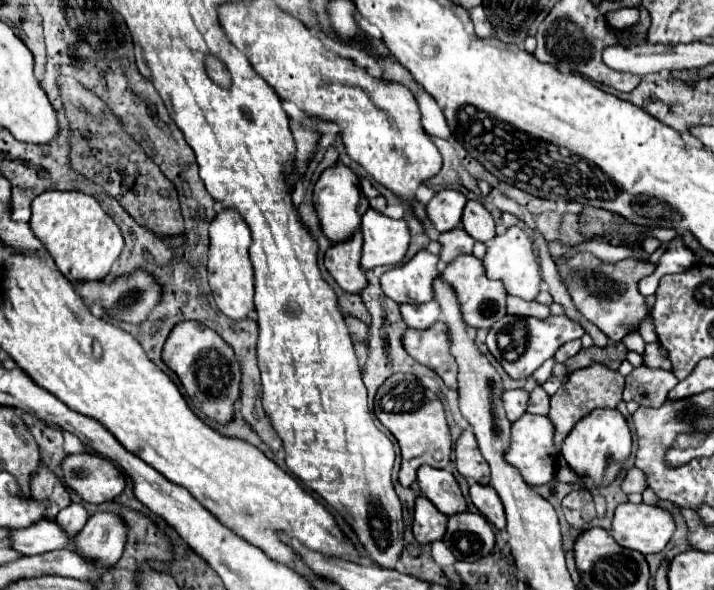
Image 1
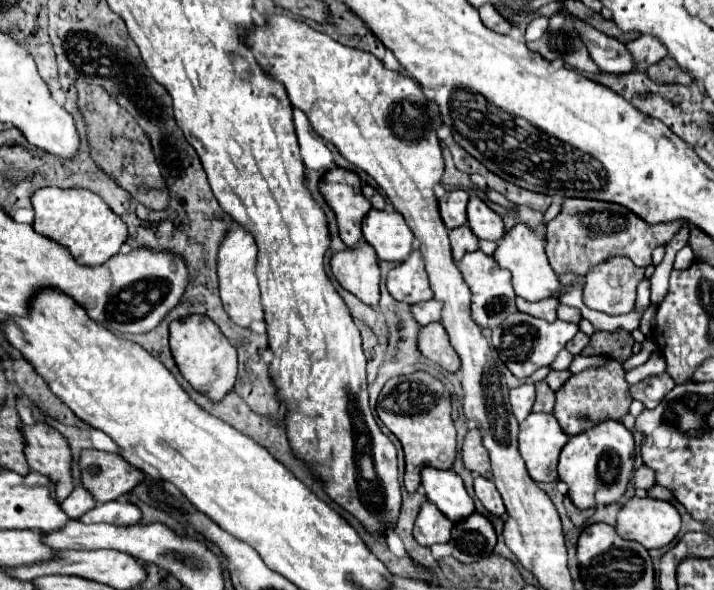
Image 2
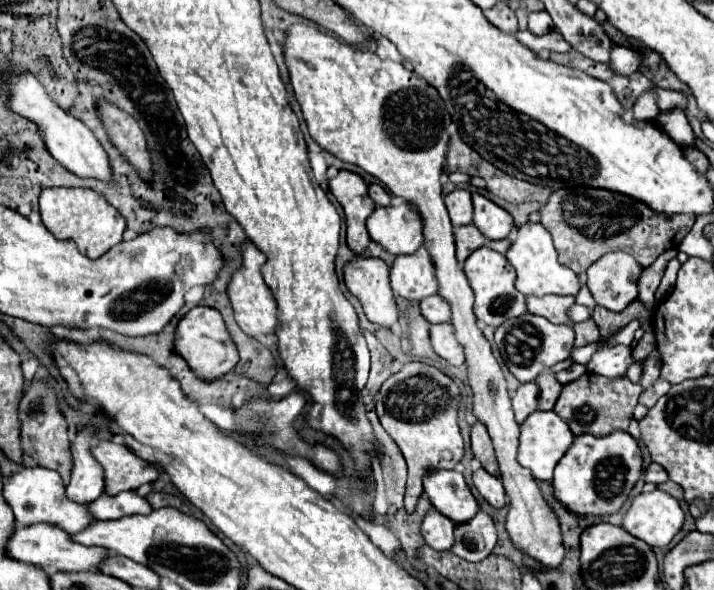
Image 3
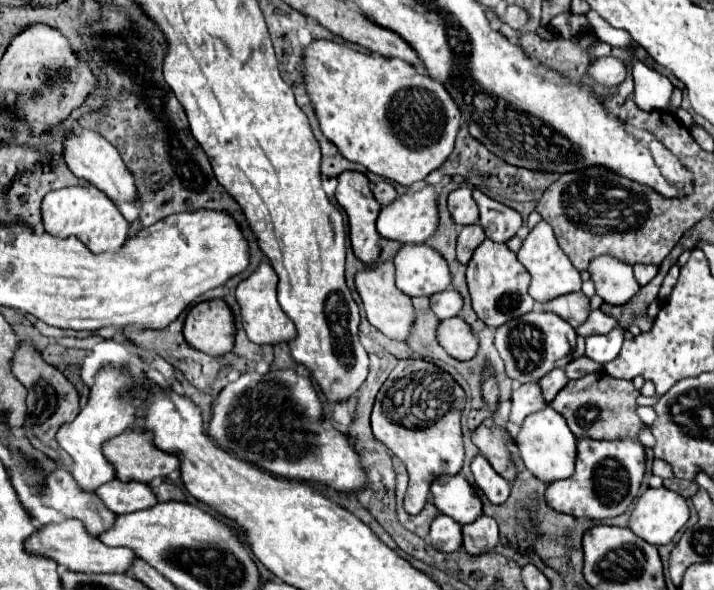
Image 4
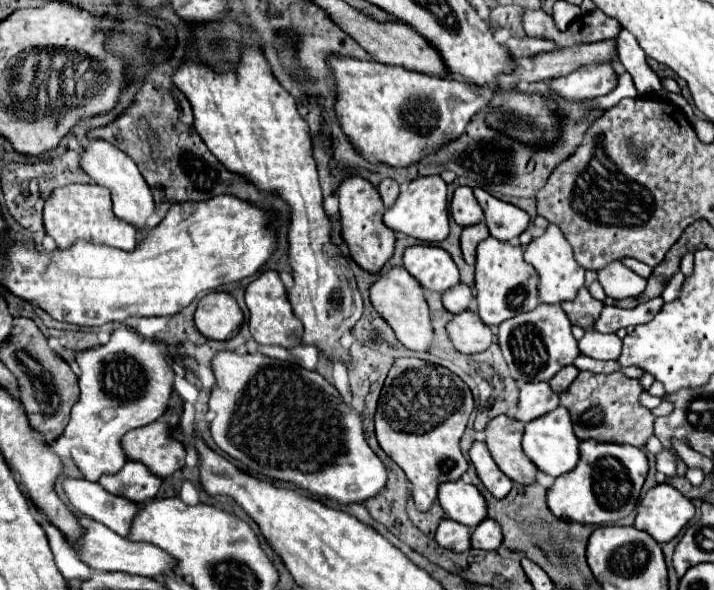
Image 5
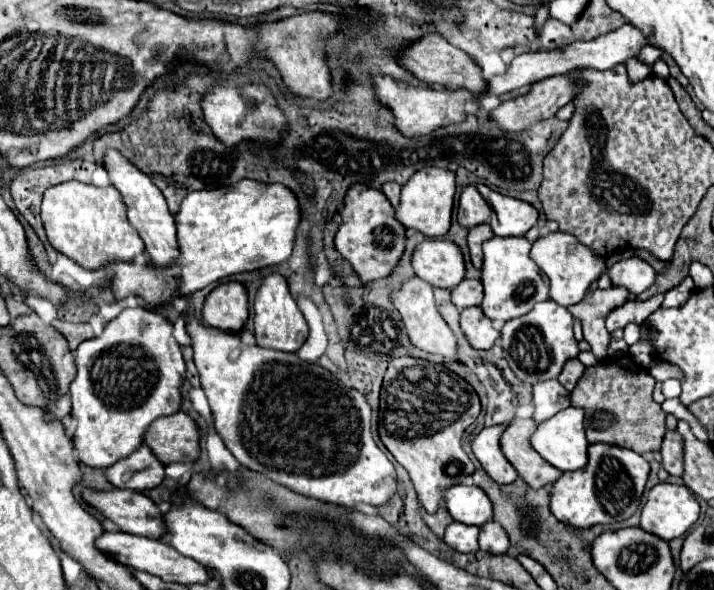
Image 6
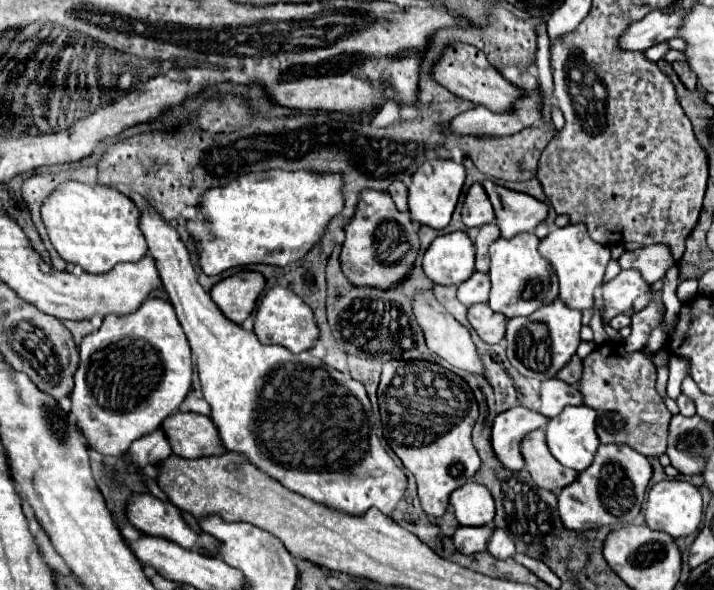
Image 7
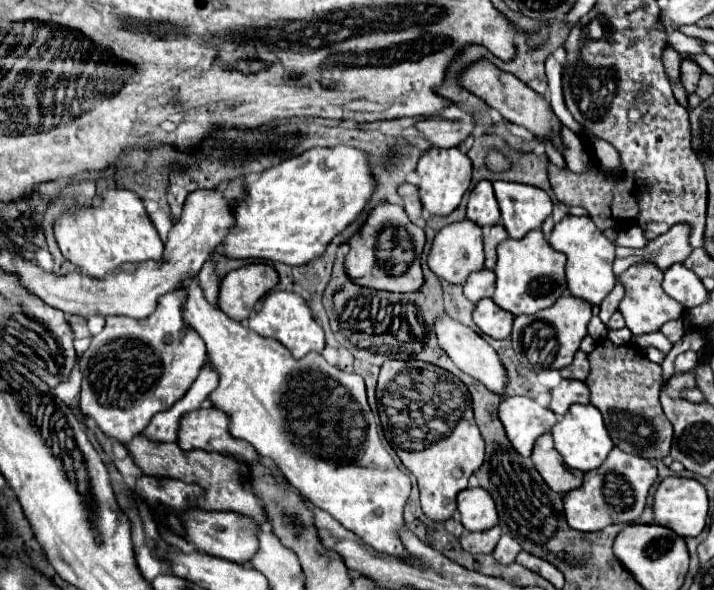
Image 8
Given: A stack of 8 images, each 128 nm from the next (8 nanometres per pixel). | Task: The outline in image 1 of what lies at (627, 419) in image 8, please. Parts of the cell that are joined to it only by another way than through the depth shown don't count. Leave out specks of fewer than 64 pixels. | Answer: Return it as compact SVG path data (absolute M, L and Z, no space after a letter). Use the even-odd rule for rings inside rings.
M592 364L588 368L580 368L574 370L568 378L566 384L560 386L560 390L552 396L550 402L550 414L548 418L552 420L554 428L556 428L556 444L560 446L564 442L564 438L570 434L570 430L584 418L588 416L592 410L596 408L616 408L622 402L622 390L624 390L624 376L618 370L610 370L604 364Z

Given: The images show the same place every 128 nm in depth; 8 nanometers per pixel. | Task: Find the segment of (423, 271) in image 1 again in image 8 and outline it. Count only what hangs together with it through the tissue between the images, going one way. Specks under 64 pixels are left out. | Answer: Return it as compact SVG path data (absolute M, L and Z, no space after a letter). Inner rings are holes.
M462 220L444 226L432 244L432 252L428 256L428 266L430 270L452 284L464 284L470 272L482 270L484 268L484 250L482 250L482 228L474 224L472 220Z

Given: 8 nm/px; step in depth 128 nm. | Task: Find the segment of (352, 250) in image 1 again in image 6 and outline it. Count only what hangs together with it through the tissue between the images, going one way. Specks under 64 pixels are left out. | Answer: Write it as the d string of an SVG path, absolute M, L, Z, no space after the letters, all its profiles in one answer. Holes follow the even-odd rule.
M410 278L408 282L402 284L398 292L392 294L392 302L396 304L398 312L402 314L404 326L408 330L408 336L412 344L416 344L420 350L430 352L430 354L440 354L446 360L458 360L458 342L452 332L452 328L446 324L442 314L438 312L438 306L432 296L432 286L420 278Z

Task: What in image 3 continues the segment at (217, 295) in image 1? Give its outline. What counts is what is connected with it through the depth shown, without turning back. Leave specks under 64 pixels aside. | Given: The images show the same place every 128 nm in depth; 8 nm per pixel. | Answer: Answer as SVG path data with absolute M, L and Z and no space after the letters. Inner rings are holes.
M246 242L242 252L244 252L244 266L242 266L242 270L238 270L232 276L232 280L228 284L228 296L230 296L230 302L234 308L236 322L242 328L242 332L252 338L262 336L262 334L274 334L280 328L280 318L278 318L274 294L268 288L268 284L262 280L262 266L266 262L266 256L262 256L260 250L252 242Z

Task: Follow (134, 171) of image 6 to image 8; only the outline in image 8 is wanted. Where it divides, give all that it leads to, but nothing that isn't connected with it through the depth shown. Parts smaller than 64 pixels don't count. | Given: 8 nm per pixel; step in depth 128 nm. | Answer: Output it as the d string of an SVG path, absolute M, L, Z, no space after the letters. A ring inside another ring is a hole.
M196 278L184 280L182 286L188 288L184 320L200 334L208 350L208 360L220 374L220 384L208 398L218 410L230 416L232 436L250 442L262 456L272 458L302 496L306 496L316 508L332 514L340 524L344 524L344 528L358 534L376 552L398 556L402 560L408 558L400 530L406 528L404 504L410 496L412 482L408 474L396 466L392 456L388 456L378 438L374 414L366 402L362 376L342 372L340 368L330 366L322 354L314 352L296 360L288 348L274 338L250 332L240 322L228 318L222 310L212 308L204 296L200 296Z

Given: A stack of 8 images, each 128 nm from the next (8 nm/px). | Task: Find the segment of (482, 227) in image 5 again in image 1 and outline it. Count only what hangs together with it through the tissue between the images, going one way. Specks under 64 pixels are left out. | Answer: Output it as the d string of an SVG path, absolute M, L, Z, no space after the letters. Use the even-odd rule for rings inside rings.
M454 228L450 232L442 232L438 236L438 242L442 244L440 262L444 262L444 264L450 264L454 258L458 258L462 254L472 254L472 246L474 246L474 238L468 236L468 232L464 232L464 228Z

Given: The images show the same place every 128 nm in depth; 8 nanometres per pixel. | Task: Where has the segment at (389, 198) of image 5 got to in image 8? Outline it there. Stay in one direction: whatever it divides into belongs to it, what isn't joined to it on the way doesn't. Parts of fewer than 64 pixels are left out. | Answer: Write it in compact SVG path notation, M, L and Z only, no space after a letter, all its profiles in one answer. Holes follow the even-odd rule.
M402 184L398 188L398 194L404 200L404 210L406 210L408 218L412 222L416 222L422 216L422 202L420 202L420 194L418 194L418 186L414 186L414 184Z

